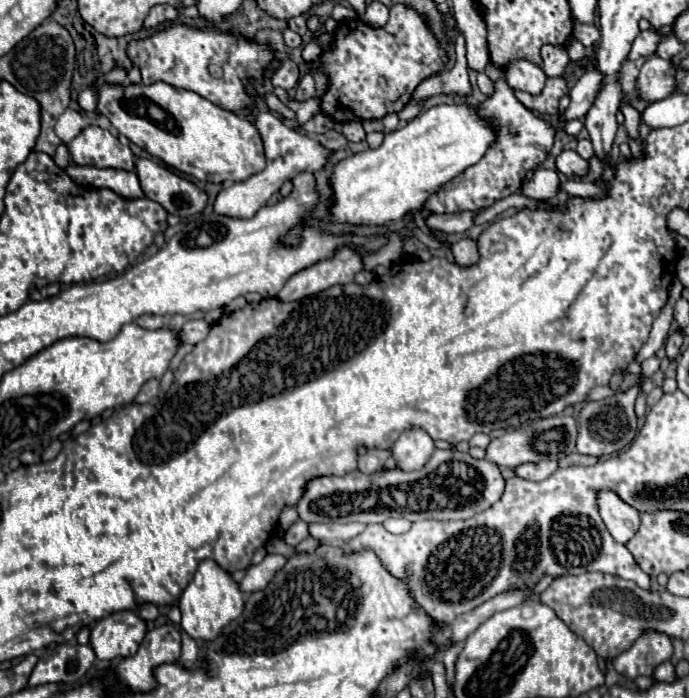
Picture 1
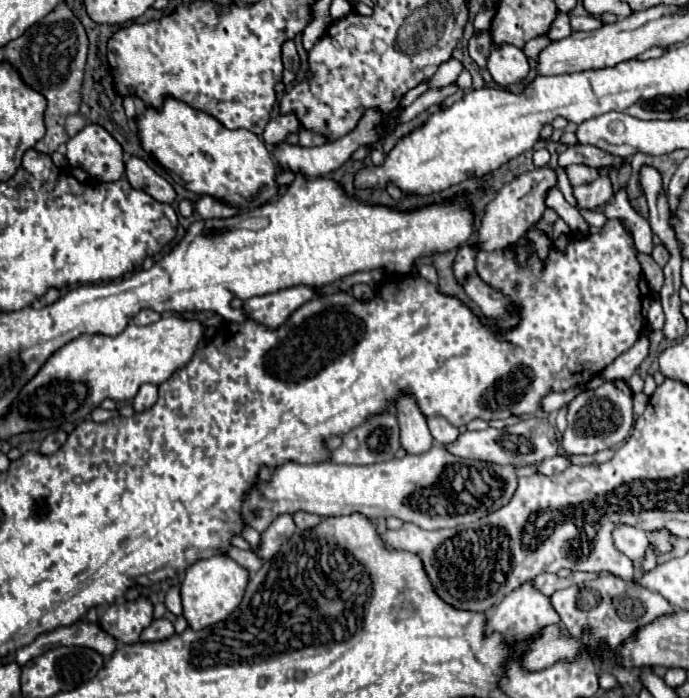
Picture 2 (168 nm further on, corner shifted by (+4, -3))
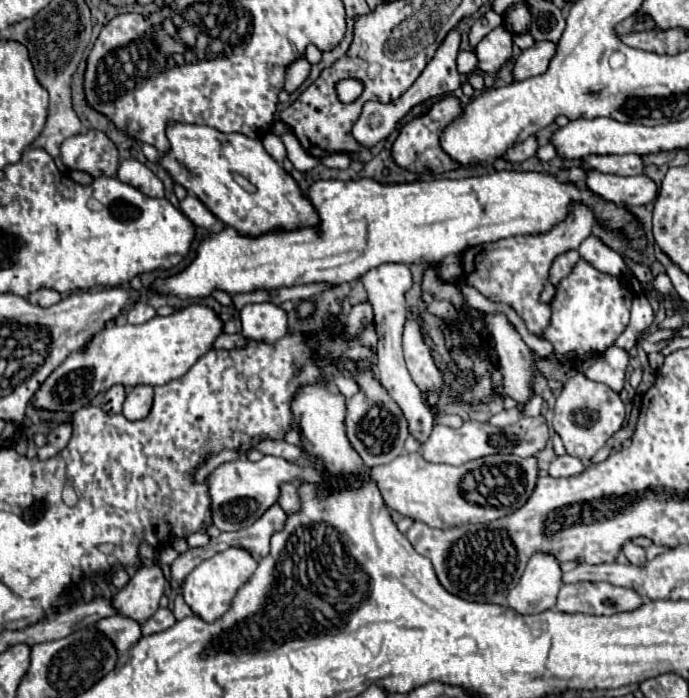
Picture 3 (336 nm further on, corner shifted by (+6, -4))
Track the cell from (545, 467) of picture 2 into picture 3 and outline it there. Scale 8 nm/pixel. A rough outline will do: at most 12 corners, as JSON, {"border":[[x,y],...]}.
{"border":[[570,455],[556,457],[548,473],[572,477],[582,473],[582,461]]}

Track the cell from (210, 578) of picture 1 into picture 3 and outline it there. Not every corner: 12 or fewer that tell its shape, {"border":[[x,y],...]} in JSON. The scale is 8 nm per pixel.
{"border":[[230,547],[186,577],[192,613],[214,623],[250,579],[256,555]]}

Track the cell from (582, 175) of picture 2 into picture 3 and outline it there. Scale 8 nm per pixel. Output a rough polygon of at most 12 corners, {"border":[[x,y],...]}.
{"border":[[592,171],[586,187],[608,201],[648,205],[656,183],[648,175]]}

